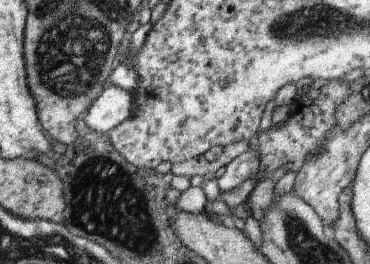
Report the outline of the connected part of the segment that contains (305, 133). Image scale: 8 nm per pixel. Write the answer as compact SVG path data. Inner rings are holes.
M316 79L309 85L308 90L302 93L299 97L291 102L288 112L288 118L282 123L280 128L271 125L268 130L256 131L255 135L248 139L248 146L250 150L254 150L258 154L258 168L257 171L266 170L267 174L278 169L283 169L284 173L298 172L300 167L305 163L305 157L307 155L316 155L318 148L323 144L323 139L329 131L335 126L335 114L345 98L349 97L351 82L344 82L344 79Z

